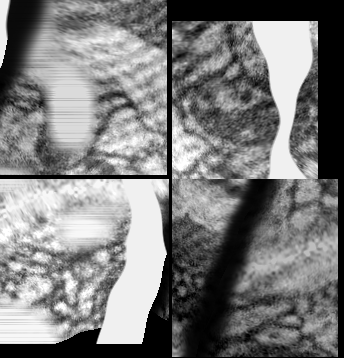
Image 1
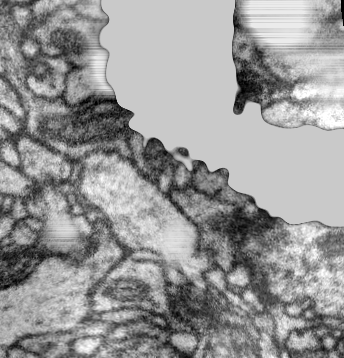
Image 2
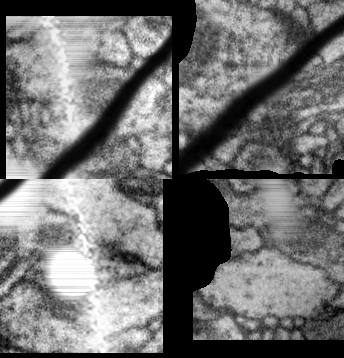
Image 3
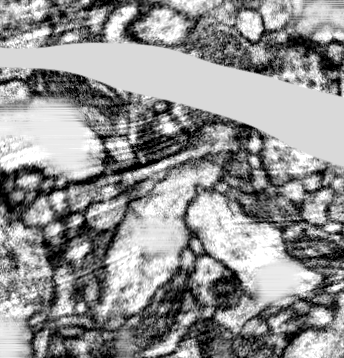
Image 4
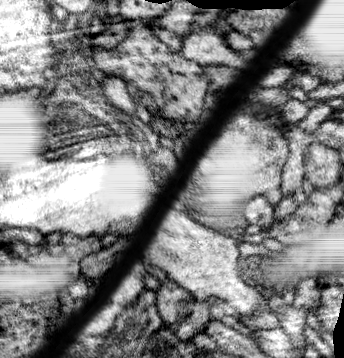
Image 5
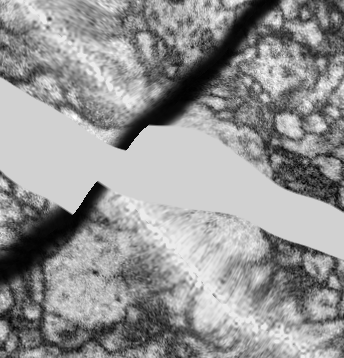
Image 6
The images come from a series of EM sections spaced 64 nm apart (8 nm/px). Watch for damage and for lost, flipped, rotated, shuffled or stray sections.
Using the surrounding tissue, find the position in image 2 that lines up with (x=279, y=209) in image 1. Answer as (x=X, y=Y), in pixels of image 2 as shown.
(x=29, y=108)

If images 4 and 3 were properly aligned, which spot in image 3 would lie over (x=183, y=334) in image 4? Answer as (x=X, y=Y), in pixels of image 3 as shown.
(x=14, y=269)

